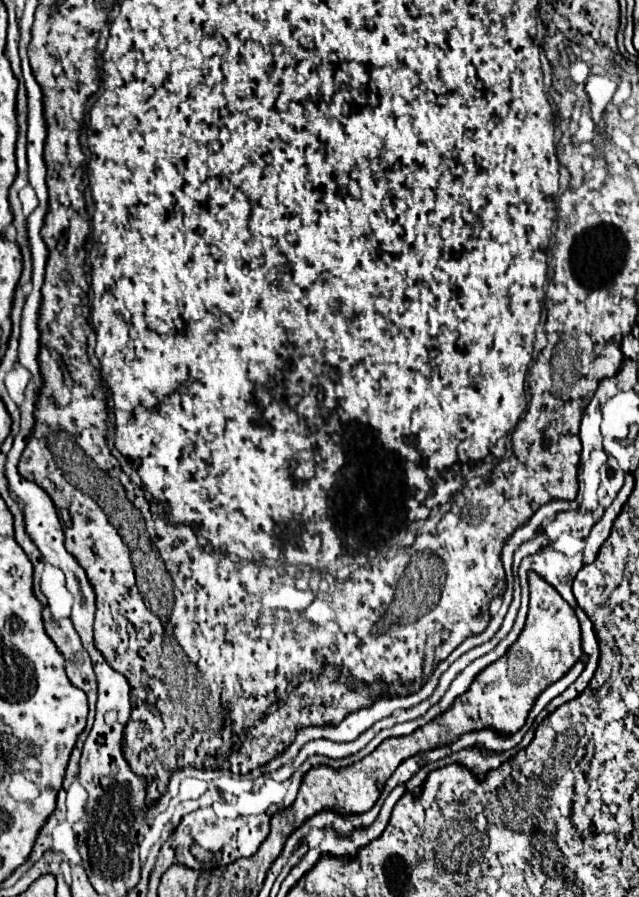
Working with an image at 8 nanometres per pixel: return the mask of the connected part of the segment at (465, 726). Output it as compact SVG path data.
M536 572L528 574L530 582L530 610L526 618L526 626L522 634L518 636L516 644L494 664L490 664L486 670L482 670L470 690L462 694L454 706L438 716L436 720L428 722L426 726L418 728L410 736L400 736L400 738L386 738L368 758L362 762L344 768L344 770L332 770L326 766L312 768L300 786L296 802L280 810L272 816L272 830L270 830L270 840L278 840L278 844L286 844L286 838L300 828L308 818L322 810L332 810L334 814L340 816L352 816L352 814L362 814L368 812L386 780L392 776L392 772L408 758L428 752L440 746L448 746L456 742L460 736L474 732L474 730L484 730L490 728L500 736L512 736L516 734L524 722L526 716L536 702L536 698L554 682L558 682L582 656L582 646L580 646L580 624L570 608L570 604Z

